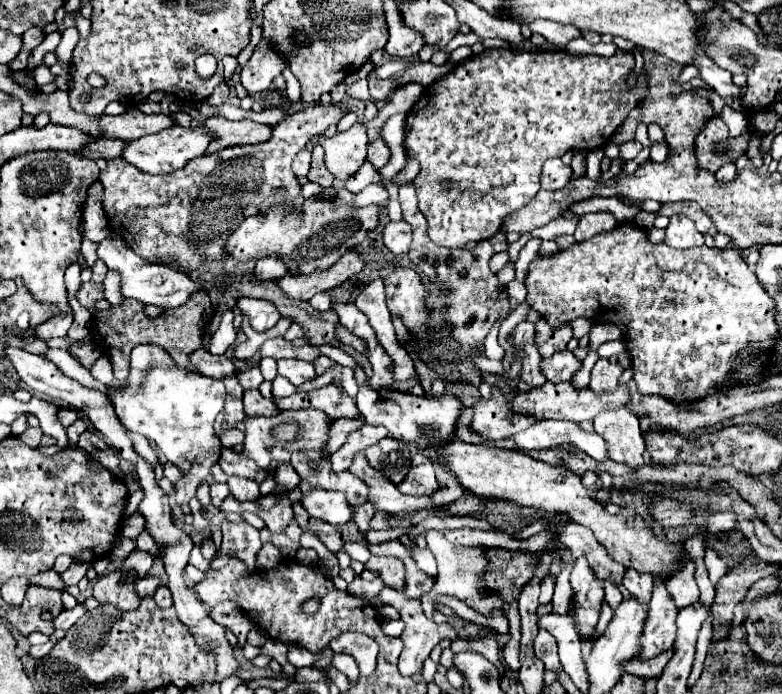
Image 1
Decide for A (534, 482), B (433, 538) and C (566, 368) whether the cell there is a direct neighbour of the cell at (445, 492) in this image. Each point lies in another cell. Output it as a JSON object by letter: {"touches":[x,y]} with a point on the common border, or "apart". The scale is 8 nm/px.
{"A":{"touches":[454,474]},"B":"apart","C":"apart"}

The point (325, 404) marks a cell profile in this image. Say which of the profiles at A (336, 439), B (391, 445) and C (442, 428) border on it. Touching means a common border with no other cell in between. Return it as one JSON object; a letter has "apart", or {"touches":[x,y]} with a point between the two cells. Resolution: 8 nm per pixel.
{"A":{"touches":[346,417]},"B":"apart","C":{"touches":[357,407]}}

